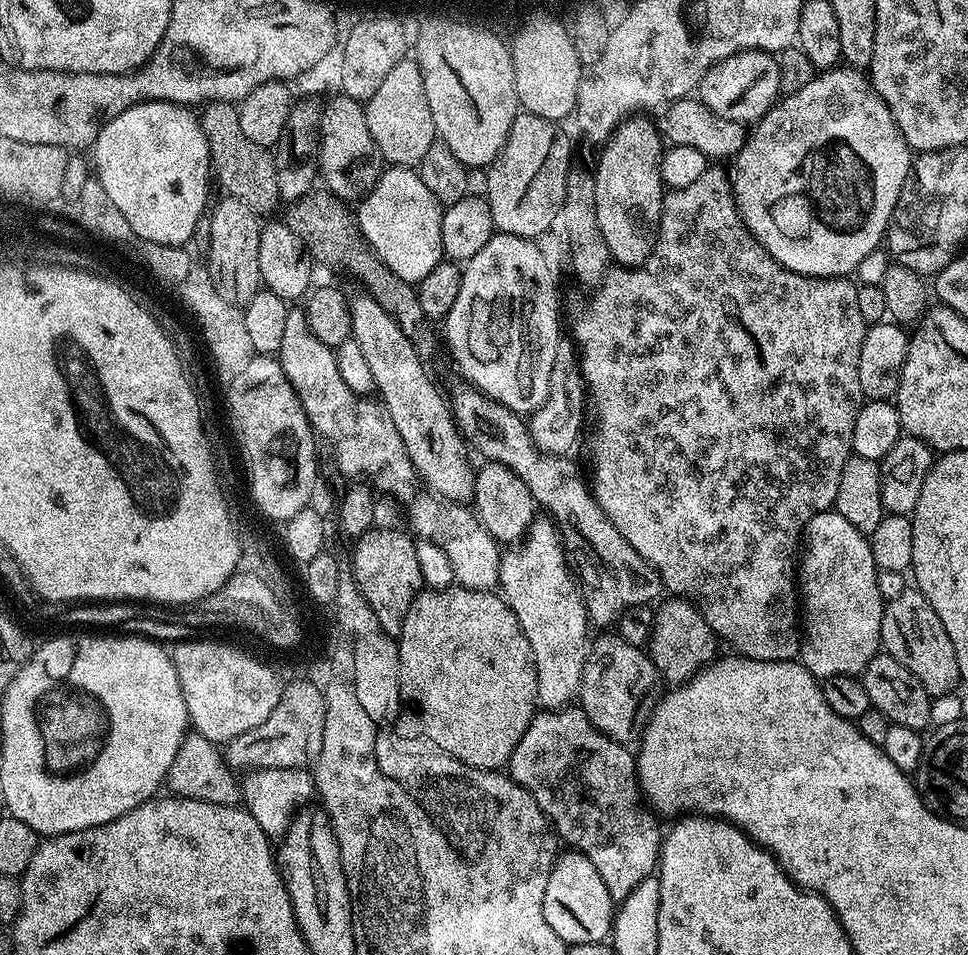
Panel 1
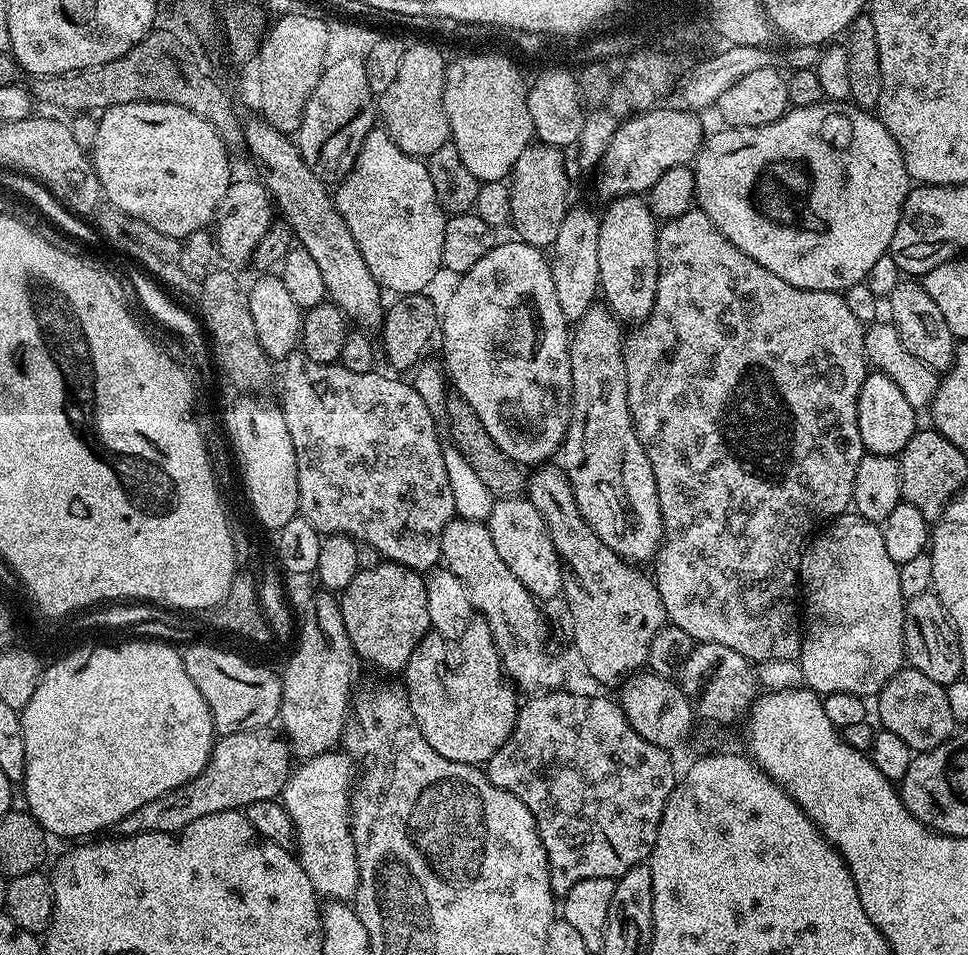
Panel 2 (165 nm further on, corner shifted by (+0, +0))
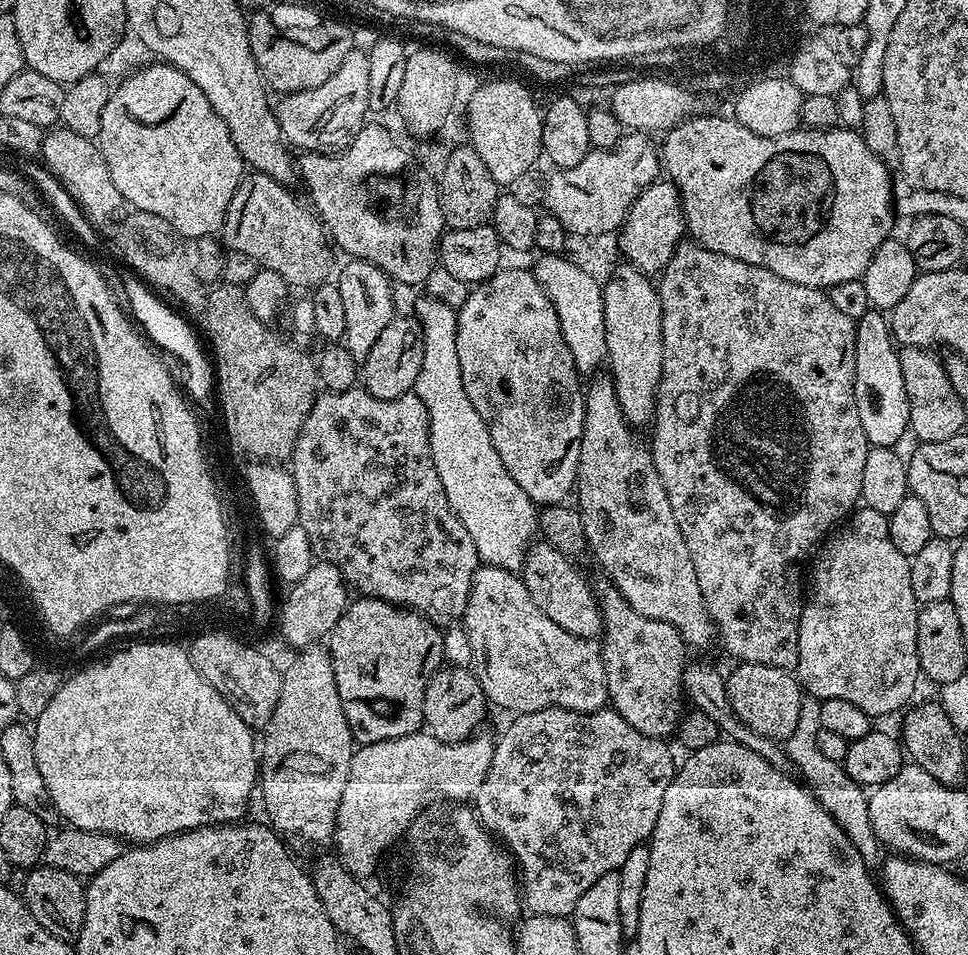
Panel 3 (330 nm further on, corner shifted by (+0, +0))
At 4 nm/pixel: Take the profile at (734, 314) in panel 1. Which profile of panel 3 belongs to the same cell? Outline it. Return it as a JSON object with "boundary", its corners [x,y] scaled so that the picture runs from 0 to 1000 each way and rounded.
{"boundary":[[[704,253],[698,259],[692,274],[686,280],[686,284],[681,290],[680,305],[682,307],[682,315],[684,316],[684,362],[686,363],[686,374],[684,375],[682,403],[678,409],[678,434],[675,436],[671,445],[671,451],[674,451],[671,472],[676,488],[680,492],[680,501],[684,501],[684,509],[688,509],[688,521],[692,521],[692,534],[696,534],[696,542],[700,547],[700,555],[705,555],[705,563],[709,563],[709,572],[712,574],[713,584],[717,588],[717,601],[721,601],[721,618],[725,618],[727,634],[731,642],[736,644],[736,652],[739,661],[742,663],[742,670],[748,673],[748,679],[754,686],[761,687],[759,689],[761,692],[770,695],[786,695],[787,697],[800,697],[801,699],[821,701],[824,693],[824,655],[826,654],[826,644],[831,638],[831,629],[833,627],[833,603],[832,600],[831,603],[826,600],[826,590],[836,582],[839,576],[841,578],[842,574],[856,558],[889,527],[890,492],[895,489],[895,475],[899,466],[895,459],[895,450],[890,450],[890,438],[886,438],[886,421],[882,417],[884,336],[874,333],[874,329],[868,328],[862,321],[862,316],[857,316],[852,303],[824,299],[824,295],[812,295],[812,291],[804,291],[804,287],[800,287],[787,279],[779,279],[775,274],[767,274],[762,270],[754,270],[750,266],[742,266],[738,262],[733,262],[729,258],[718,253]]]}

